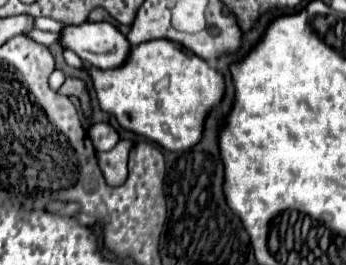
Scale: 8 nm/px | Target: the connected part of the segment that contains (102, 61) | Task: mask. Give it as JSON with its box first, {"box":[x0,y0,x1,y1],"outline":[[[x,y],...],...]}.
{"box":[59,22,131,68],"outline":[[[83,22],[83,24],[69,24],[61,30],[59,36],[59,46],[63,50],[75,52],[85,64],[95,66],[95,68],[117,68],[127,60],[127,52],[131,46],[127,44],[127,38],[109,22]]]}

